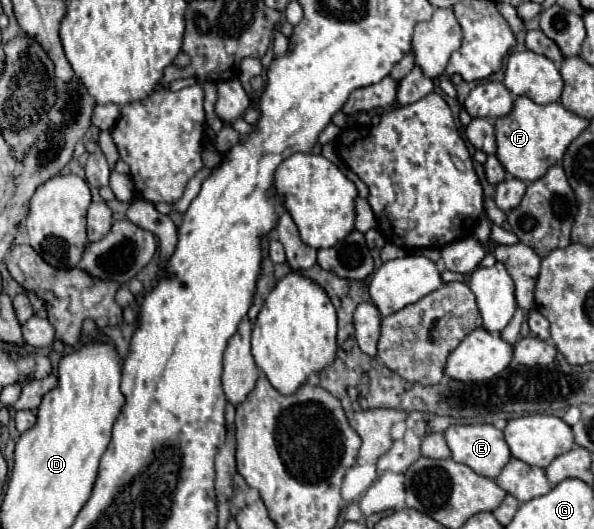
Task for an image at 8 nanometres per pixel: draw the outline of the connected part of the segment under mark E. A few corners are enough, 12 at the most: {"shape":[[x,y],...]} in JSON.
{"shape":[[453,424],[453,460],[495,478],[511,458],[491,424]]}

